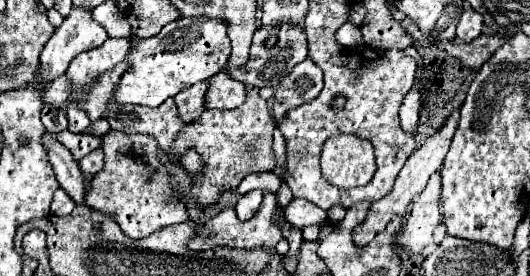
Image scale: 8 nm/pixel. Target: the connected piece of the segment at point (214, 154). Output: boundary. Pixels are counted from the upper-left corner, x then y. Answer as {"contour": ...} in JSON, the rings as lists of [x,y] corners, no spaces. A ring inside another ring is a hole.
{"contour":[[[248,87],[244,105],[236,109],[208,109],[200,115],[198,121],[184,127],[184,131],[176,137],[172,145],[172,153],[184,153],[188,147],[196,147],[202,155],[206,169],[194,181],[194,195],[198,203],[212,205],[218,201],[220,193],[226,189],[234,189],[248,173],[272,171],[274,169],[274,153],[272,153],[272,133],[276,121],[272,119],[266,101],[258,95],[260,89]]]}

